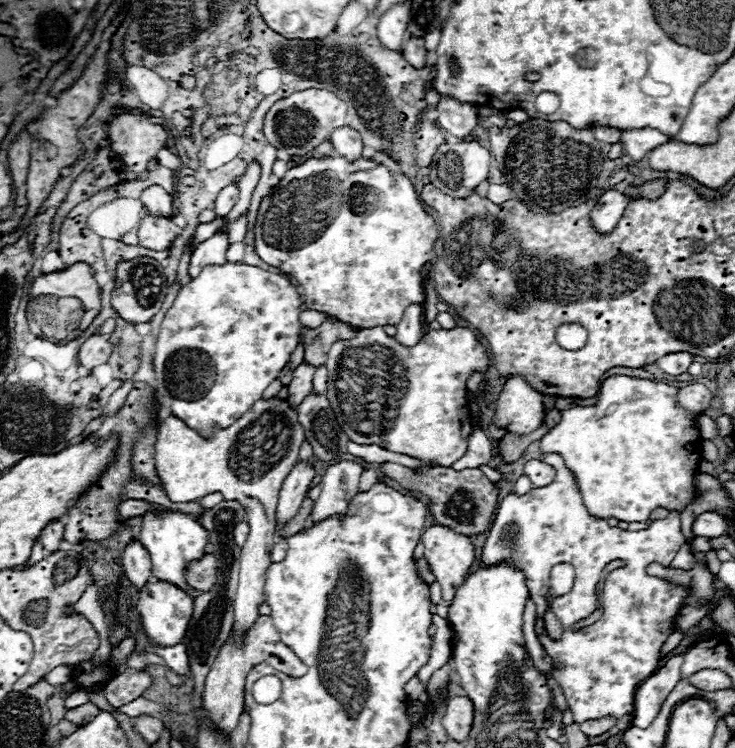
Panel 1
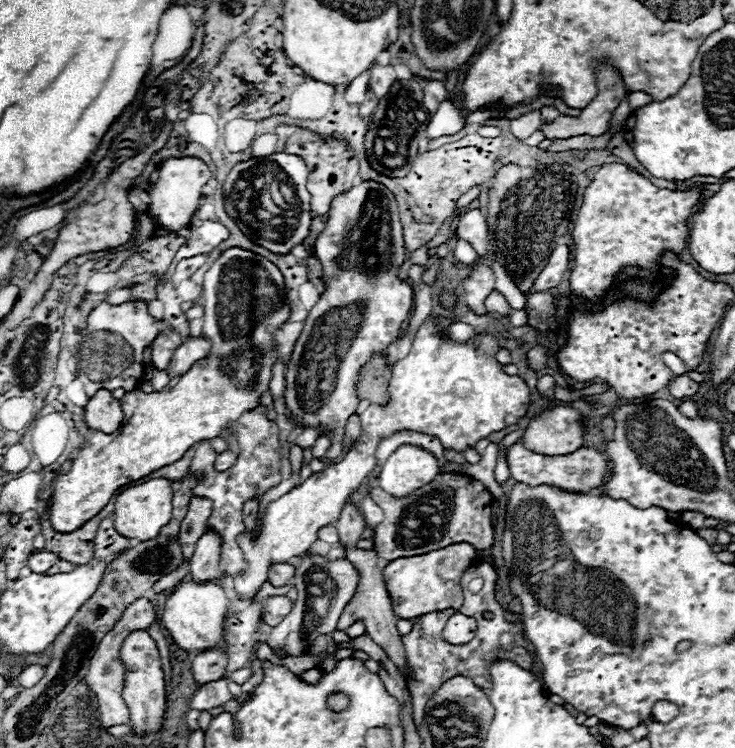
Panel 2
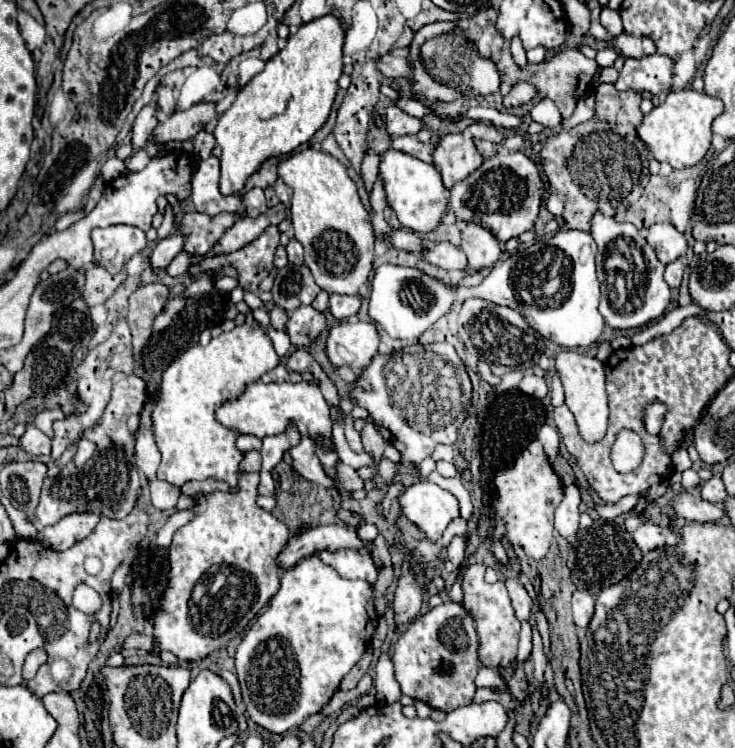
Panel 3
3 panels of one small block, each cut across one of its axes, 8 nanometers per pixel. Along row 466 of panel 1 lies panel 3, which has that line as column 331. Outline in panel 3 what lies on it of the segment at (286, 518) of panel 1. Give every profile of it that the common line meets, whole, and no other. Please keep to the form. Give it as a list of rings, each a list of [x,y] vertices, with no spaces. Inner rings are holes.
[[[330,294],[328,308],[334,318],[344,320],[354,316],[360,310],[360,298],[358,296],[344,296],[344,294]]]

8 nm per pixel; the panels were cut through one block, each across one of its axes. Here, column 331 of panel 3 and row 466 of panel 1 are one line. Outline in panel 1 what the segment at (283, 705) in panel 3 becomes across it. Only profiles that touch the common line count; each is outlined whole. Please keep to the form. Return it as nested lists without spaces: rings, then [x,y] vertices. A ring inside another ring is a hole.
[[[608,376],[602,380],[600,390],[598,390],[598,402],[594,406],[574,406],[570,410],[562,412],[562,420],[558,426],[554,426],[546,436],[542,436],[540,440],[540,450],[544,454],[560,454],[564,458],[564,462],[568,464],[568,470],[576,476],[578,482],[578,492],[582,496],[582,504],[588,508],[590,516],[596,516],[600,520],[608,520],[608,518],[616,518],[616,520],[624,520],[624,522],[646,522],[650,518],[650,514],[654,512],[654,508],[666,508],[670,512],[682,512],[696,494],[694,488],[694,476],[698,474],[698,464],[702,460],[702,436],[696,428],[696,418],[694,414],[690,414],[688,410],[680,408],[676,402],[680,388],[666,384],[666,382],[658,382],[658,380],[644,380],[644,378],[634,378],[634,376]]]

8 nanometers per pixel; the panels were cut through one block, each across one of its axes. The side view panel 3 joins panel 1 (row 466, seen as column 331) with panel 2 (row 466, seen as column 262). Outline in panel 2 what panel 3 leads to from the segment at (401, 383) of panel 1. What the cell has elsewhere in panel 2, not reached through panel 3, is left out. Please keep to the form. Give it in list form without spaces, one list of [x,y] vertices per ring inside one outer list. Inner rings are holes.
[[[402,444],[386,460],[378,486],[386,492],[392,492],[392,496],[406,496],[408,492],[414,492],[416,488],[432,482],[436,476],[438,460],[432,452],[420,446]]]

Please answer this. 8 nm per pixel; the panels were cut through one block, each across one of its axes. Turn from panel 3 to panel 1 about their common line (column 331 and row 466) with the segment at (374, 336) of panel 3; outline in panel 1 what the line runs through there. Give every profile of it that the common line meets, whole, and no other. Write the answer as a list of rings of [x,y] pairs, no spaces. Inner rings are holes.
[[[338,462],[326,468],[320,482],[320,498],[314,502],[312,524],[348,510],[352,496],[360,492],[358,484],[362,472],[364,468],[356,462]]]

